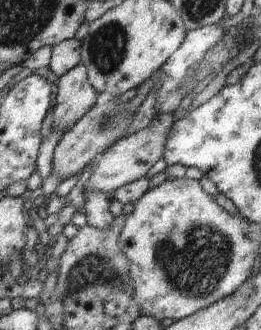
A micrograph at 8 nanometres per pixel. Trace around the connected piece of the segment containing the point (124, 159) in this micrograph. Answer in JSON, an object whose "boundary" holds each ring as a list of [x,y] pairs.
{"boundary":[[[173,113],[154,114],[148,125],[134,133],[114,142],[105,152],[102,152],[96,162],[93,173],[82,184],[85,192],[112,193],[117,188],[125,186],[138,178],[144,177],[147,170],[163,157],[167,132],[171,128]]]}

